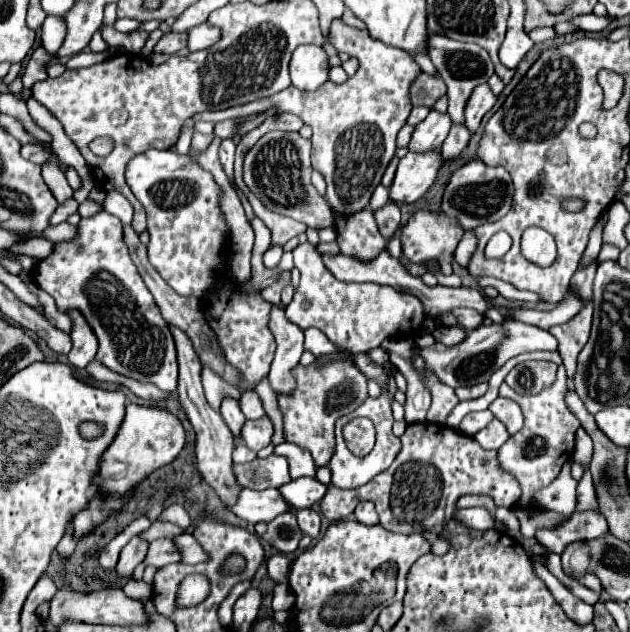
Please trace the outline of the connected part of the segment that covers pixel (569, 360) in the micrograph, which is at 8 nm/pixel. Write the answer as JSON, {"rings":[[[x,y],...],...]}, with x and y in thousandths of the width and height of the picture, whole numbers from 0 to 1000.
{"rings":[[[933,476],[911,505],[892,514],[879,514],[873,527],[886,536],[886,559],[892,565],[892,574],[898,581],[902,597],[911,597],[914,584],[914,565],[924,555],[924,546],[930,546],[940,514],[940,476]]]}

